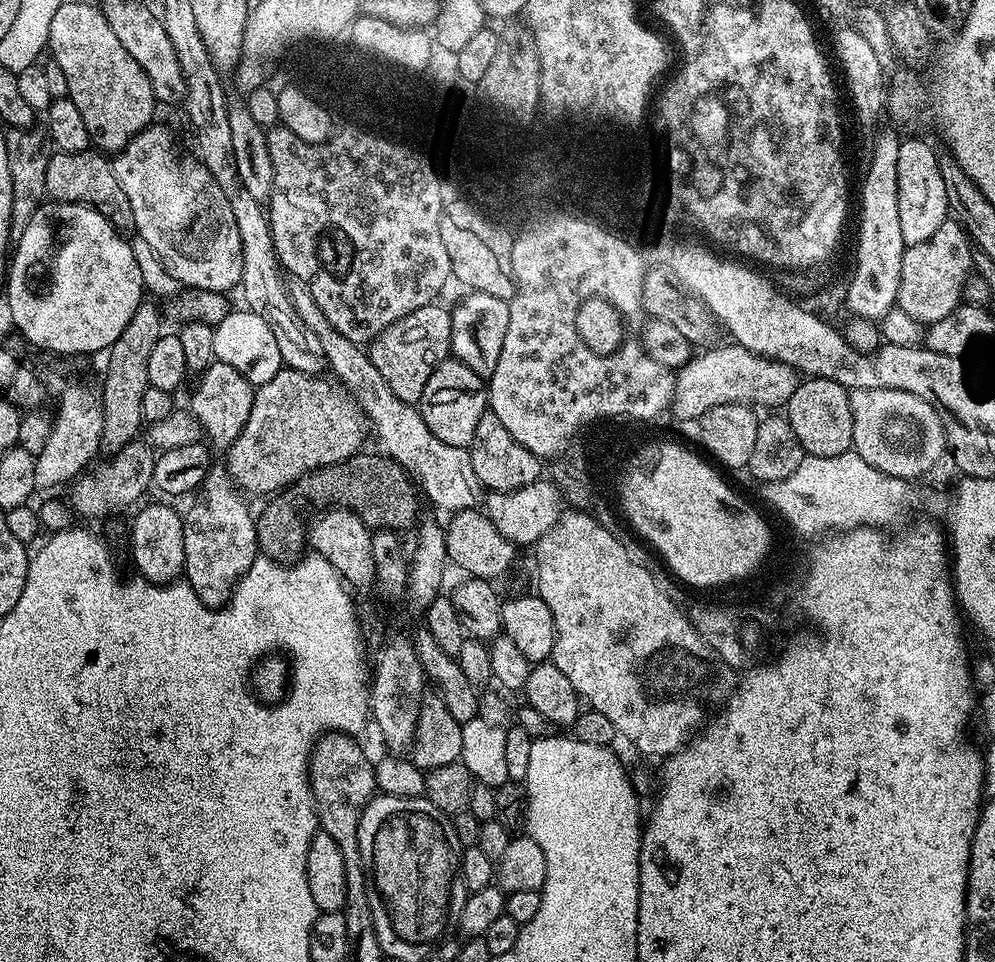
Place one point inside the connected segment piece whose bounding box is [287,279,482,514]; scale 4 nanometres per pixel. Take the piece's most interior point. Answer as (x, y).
(445, 475)

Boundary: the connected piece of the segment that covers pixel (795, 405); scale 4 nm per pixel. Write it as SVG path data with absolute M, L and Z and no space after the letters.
M810 376L801 379L800 385L790 394L786 405L786 419L798 434L798 442L803 446L809 456L817 456L819 460L834 458L834 454L853 451L852 439L854 438L854 418L850 410L849 389L843 388L838 382L821 376Z

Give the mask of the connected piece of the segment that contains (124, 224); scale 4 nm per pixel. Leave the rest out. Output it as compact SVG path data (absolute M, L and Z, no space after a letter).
M96 150L87 152L58 152L53 151L48 158L46 166L46 196L49 201L58 204L87 204L89 208L97 208L106 219L111 220L117 229L126 230L132 228L134 217L130 210L129 199L122 192L118 184L115 171L112 169L113 161L107 155Z

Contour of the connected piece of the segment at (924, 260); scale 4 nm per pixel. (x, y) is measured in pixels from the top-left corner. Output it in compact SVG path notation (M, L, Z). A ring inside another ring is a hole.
M946 219L933 236L926 238L926 242L905 247L896 303L923 326L938 322L960 307L964 299L964 287L973 272L974 244L968 231L959 219Z

